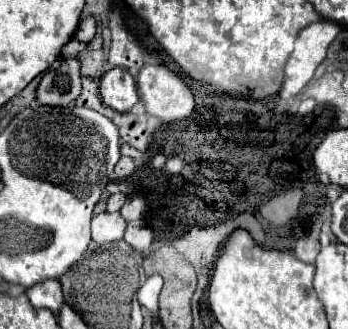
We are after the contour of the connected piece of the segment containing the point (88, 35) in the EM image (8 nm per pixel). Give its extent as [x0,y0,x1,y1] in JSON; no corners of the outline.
[74,16,97,43]

